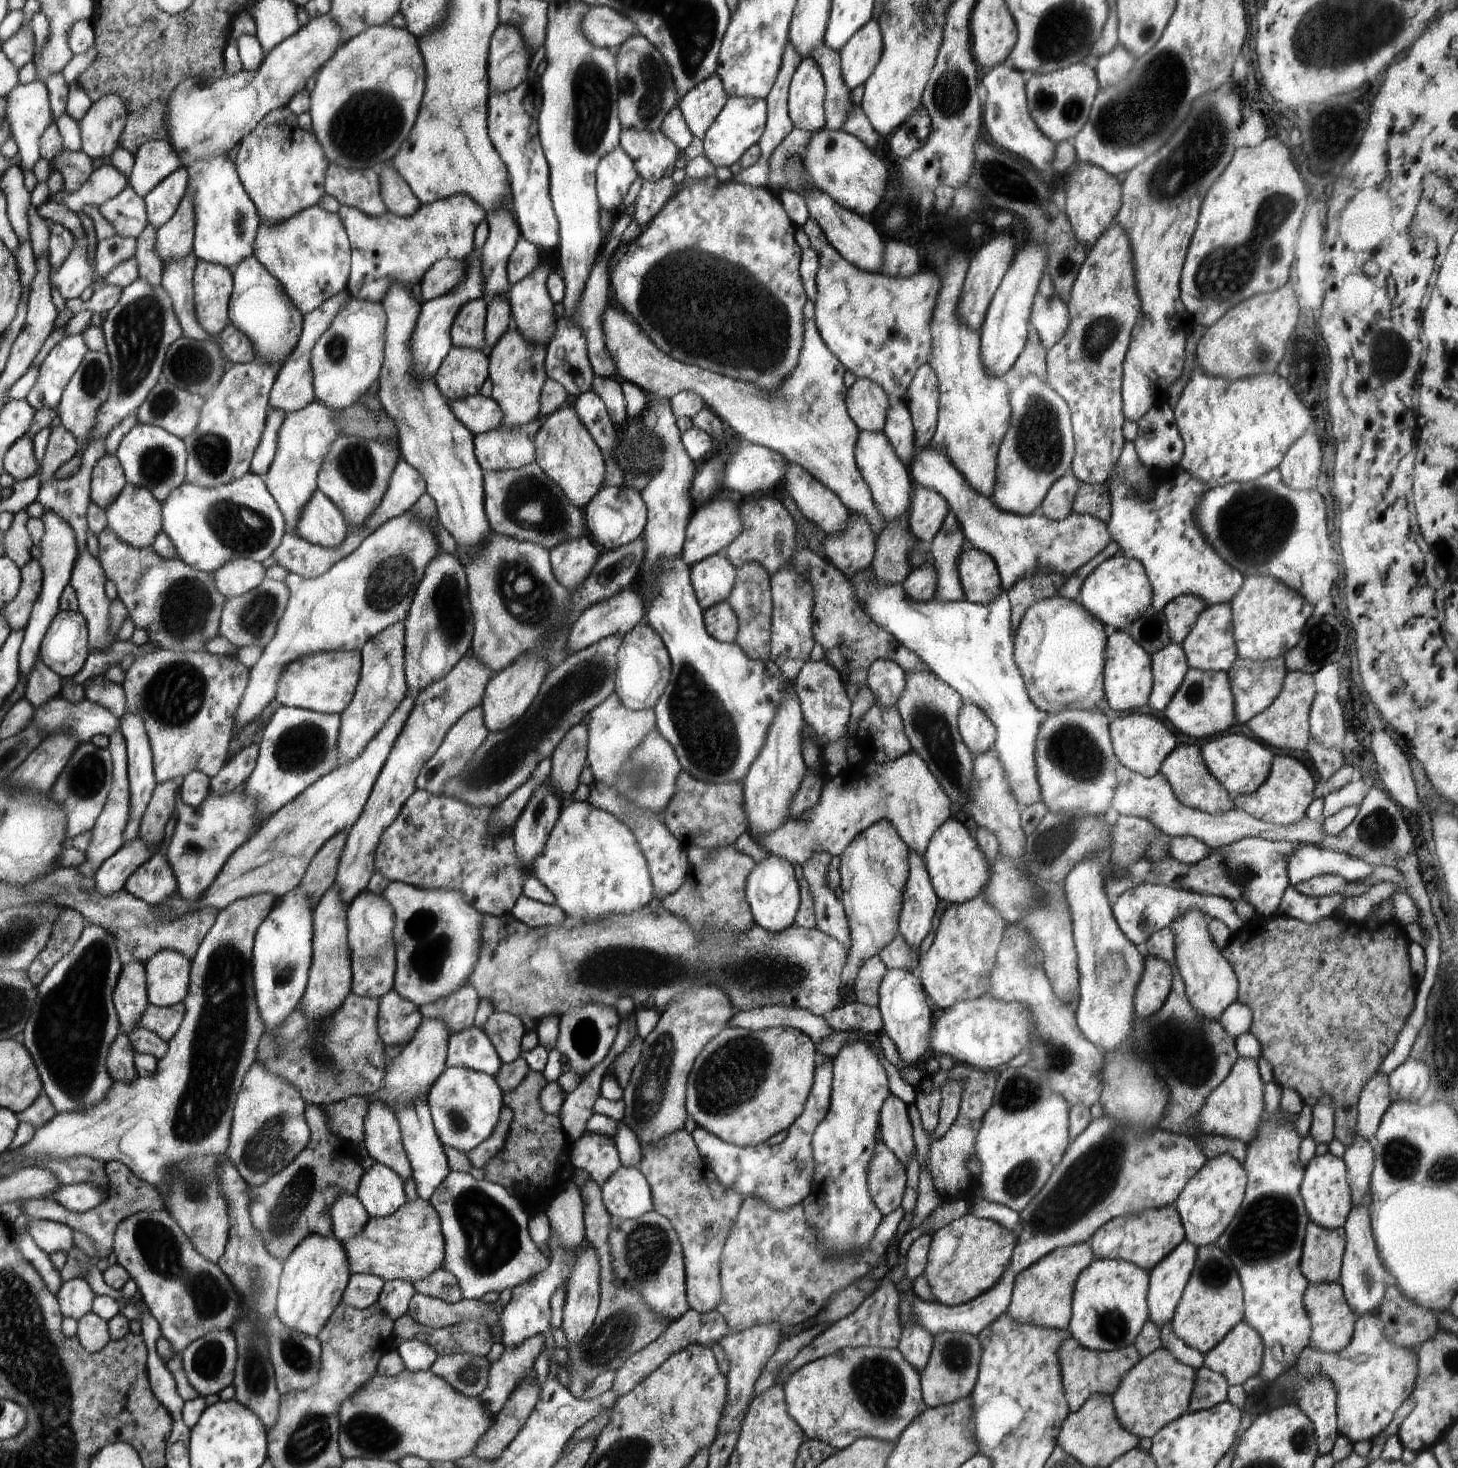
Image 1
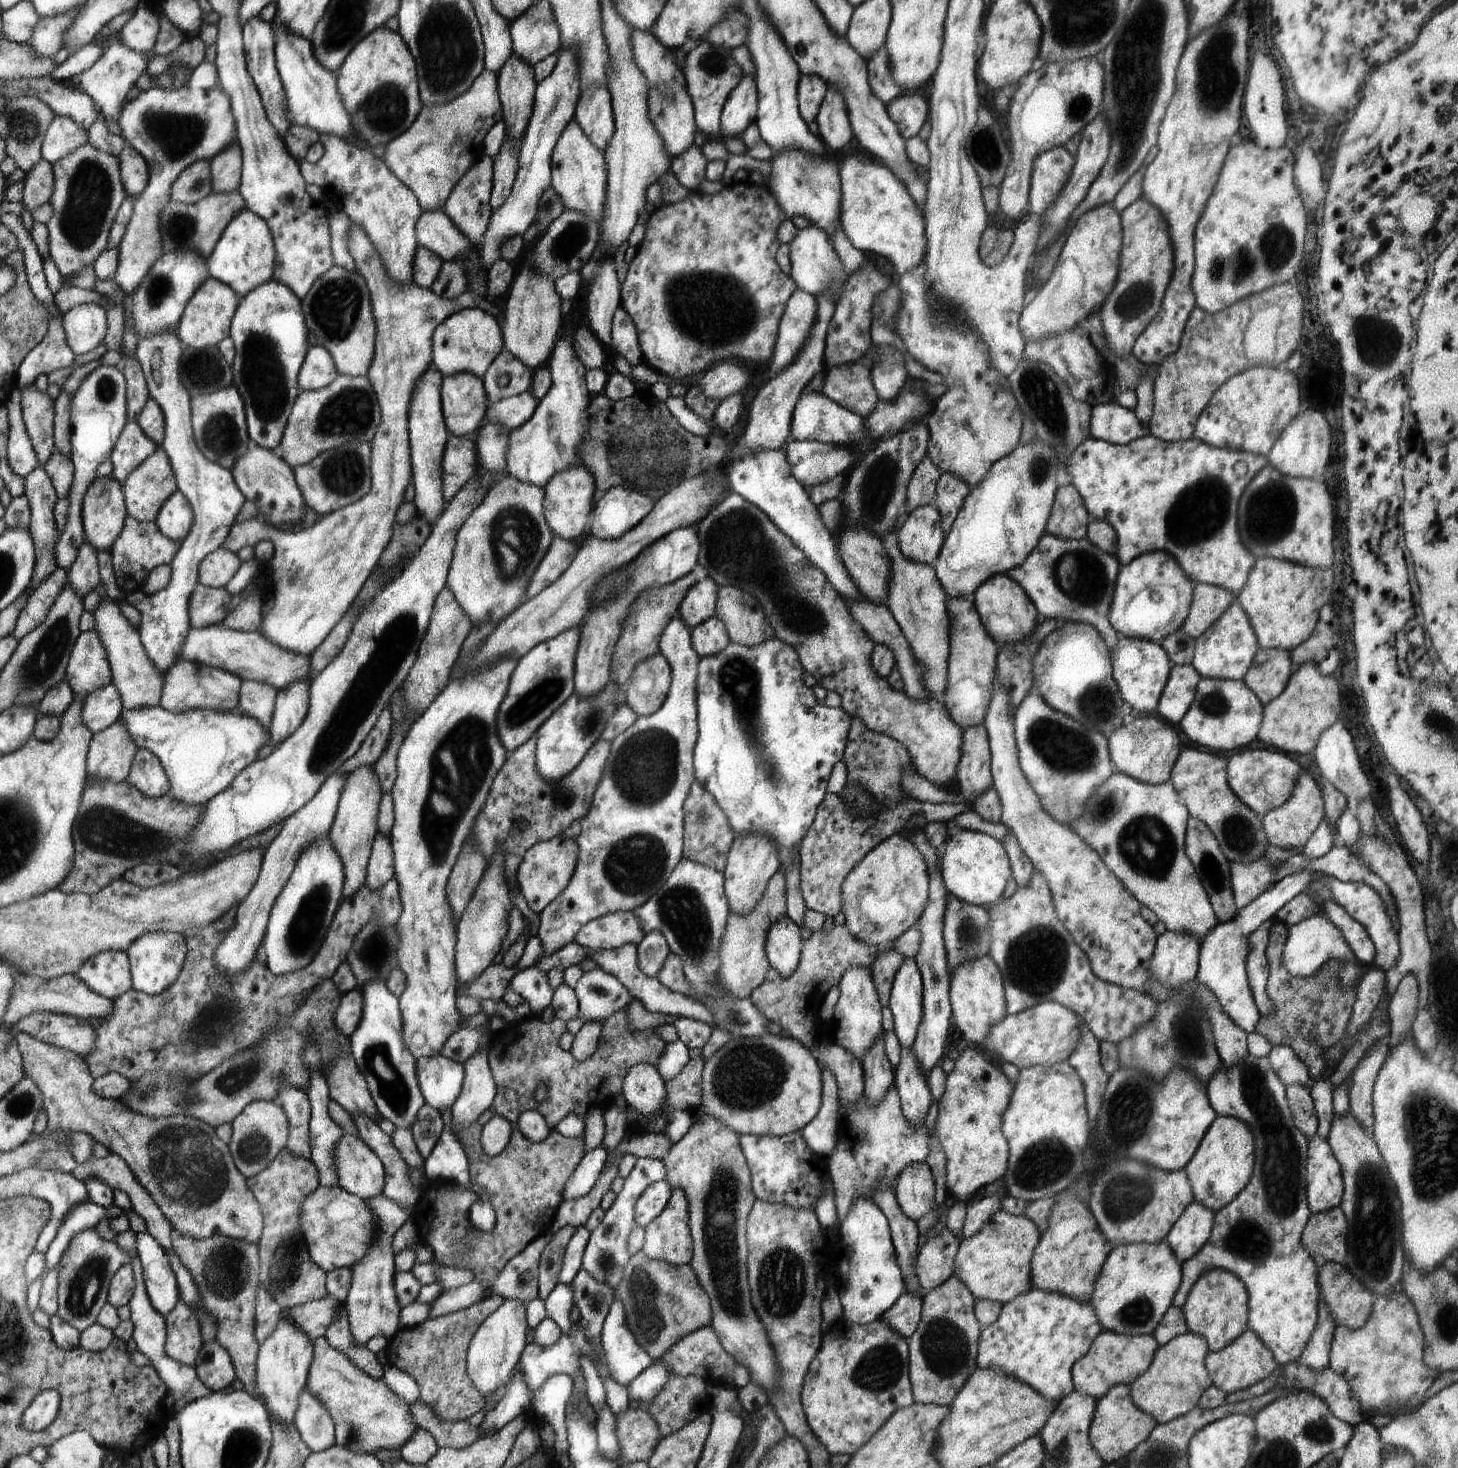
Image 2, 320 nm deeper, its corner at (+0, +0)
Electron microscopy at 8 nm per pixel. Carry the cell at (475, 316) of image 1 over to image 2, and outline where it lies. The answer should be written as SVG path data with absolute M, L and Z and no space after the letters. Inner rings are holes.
M465 308L450 315L433 332L432 366L444 375L461 372L473 373L482 378L497 356L505 350L500 324L491 313L481 308Z

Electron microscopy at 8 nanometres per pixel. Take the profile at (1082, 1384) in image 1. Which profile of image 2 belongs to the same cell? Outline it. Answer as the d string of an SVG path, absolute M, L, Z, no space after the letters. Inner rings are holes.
M1103 1330L1092 1343L1090 1350L1072 1367L1072 1380L1076 1391L1102 1398L1114 1385L1131 1385L1148 1370L1159 1347L1154 1335L1125 1335Z

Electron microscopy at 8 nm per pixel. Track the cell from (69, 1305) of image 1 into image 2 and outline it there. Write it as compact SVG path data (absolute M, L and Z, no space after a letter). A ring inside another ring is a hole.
M96 1227L77 1232L68 1243L59 1262L58 1316L79 1333L97 1322L99 1312L107 1303L107 1292L118 1270L131 1264L135 1252L128 1252L116 1241L102 1238Z

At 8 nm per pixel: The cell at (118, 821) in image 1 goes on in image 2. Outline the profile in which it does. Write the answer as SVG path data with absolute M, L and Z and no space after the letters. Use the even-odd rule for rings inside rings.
M138 749L126 781L149 797L162 796L171 790L169 777L158 756L146 749Z

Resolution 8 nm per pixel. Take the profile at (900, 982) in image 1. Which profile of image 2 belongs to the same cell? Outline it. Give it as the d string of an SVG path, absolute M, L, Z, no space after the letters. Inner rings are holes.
M911 1048L901 1050L894 1072L894 1086L899 1092L904 1118L912 1128L916 1128L923 1124L932 1100L926 1076L919 1070Z

